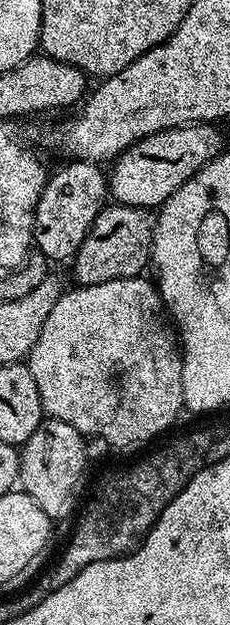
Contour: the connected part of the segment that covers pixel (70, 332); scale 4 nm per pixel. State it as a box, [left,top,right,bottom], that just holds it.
[25,278,184,449]

